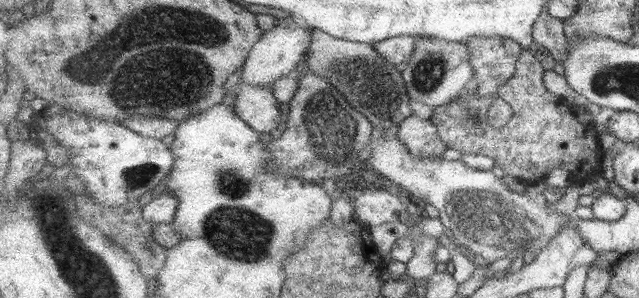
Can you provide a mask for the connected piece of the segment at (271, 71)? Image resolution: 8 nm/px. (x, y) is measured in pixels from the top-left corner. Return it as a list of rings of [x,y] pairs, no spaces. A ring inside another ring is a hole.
[[[291,17],[277,18],[275,28],[264,33],[263,38],[252,48],[249,58],[242,67],[241,81],[251,86],[274,88],[278,80],[292,74],[299,62],[306,58],[311,44],[312,29],[301,27]]]

